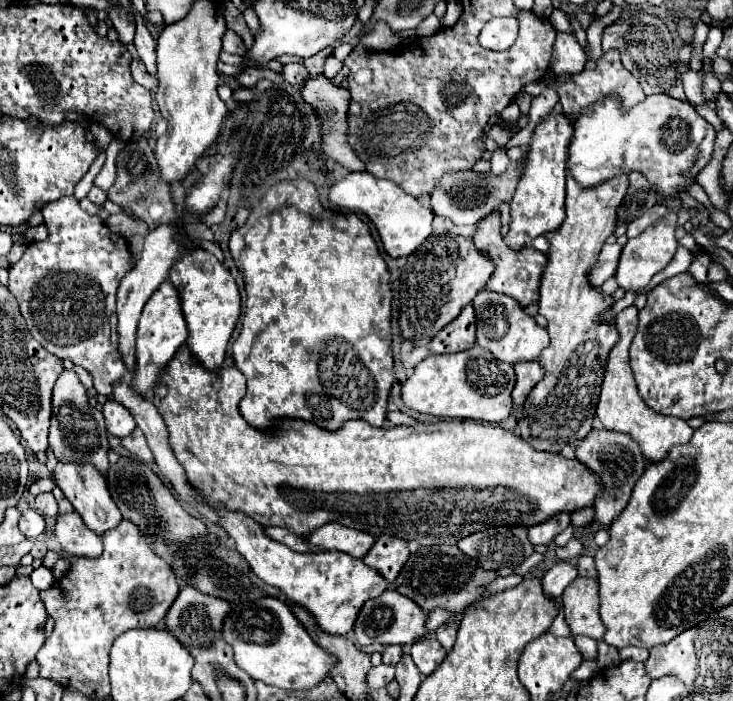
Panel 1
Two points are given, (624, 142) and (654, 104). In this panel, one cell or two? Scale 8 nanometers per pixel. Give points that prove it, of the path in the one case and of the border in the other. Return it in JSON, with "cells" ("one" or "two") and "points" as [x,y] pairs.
{"cells":"one","points":[[621,141]]}

